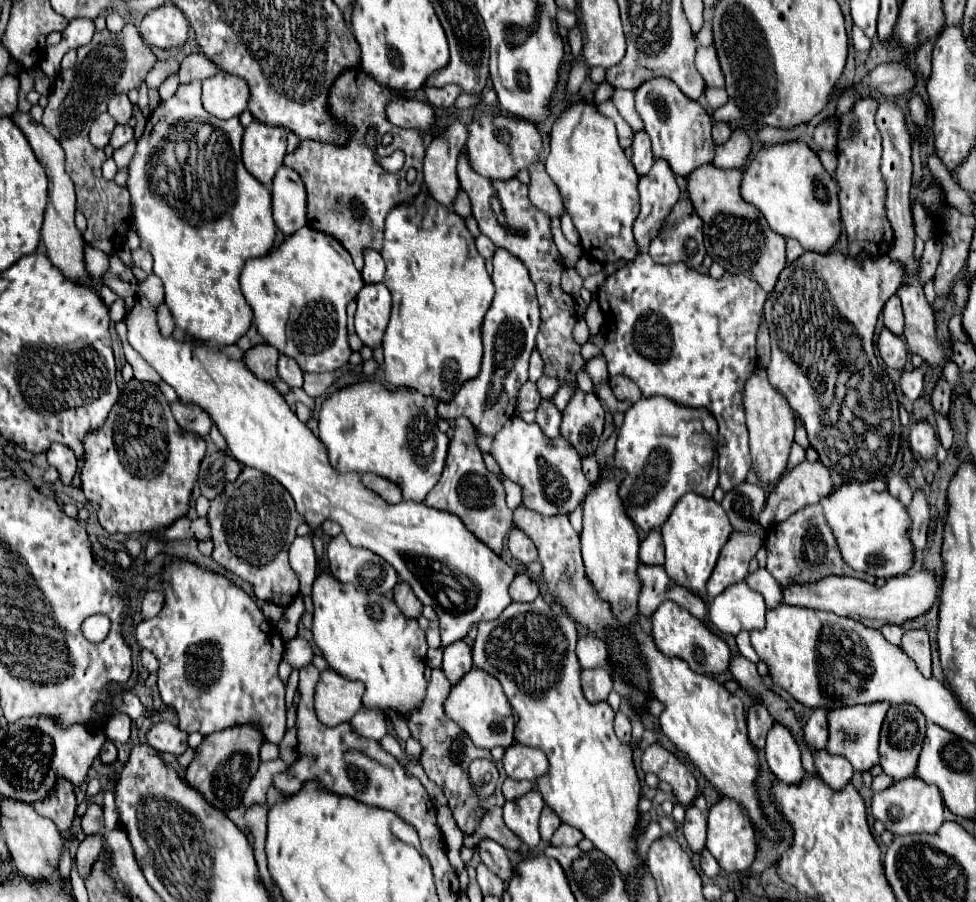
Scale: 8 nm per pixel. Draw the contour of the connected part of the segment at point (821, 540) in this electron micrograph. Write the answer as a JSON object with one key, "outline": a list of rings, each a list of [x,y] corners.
{"outline":[[[819,504],[805,506],[805,508],[797,510],[795,514],[791,514],[787,520],[783,520],[781,524],[769,528],[765,546],[767,546],[767,570],[781,586],[791,584],[793,580],[813,582],[813,580],[821,580],[831,574],[865,578],[863,574],[859,574],[857,570],[849,568],[843,562],[839,548],[835,544],[835,538],[825,522],[825,516],[823,516],[823,510],[819,508]]]}

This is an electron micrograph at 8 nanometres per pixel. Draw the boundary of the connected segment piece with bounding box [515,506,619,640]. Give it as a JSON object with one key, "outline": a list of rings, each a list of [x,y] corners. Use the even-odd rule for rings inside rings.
{"outline":[[[519,506],[515,510],[515,526],[525,530],[527,536],[535,542],[535,546],[539,550],[539,560],[543,564],[543,578],[549,586],[551,596],[563,608],[563,612],[567,616],[571,616],[571,620],[575,620],[579,626],[587,628],[601,640],[603,640],[603,636],[607,636],[607,624],[611,624],[611,628],[619,630],[619,624],[615,624],[615,620],[611,620],[611,606],[605,600],[599,600],[599,596],[595,596],[595,590],[591,588],[591,580],[587,580],[587,574],[583,572],[581,538],[573,530],[569,516],[559,514],[559,516],[547,518],[547,516],[539,516],[537,512],[533,512],[529,508]]]}

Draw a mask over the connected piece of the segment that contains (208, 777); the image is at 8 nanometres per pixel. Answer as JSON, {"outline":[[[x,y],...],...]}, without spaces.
{"outline":[[[243,724],[243,726],[233,726],[223,732],[215,732],[205,736],[201,746],[197,748],[197,758],[195,762],[187,768],[185,780],[191,784],[195,790],[199,790],[209,804],[219,808],[221,812],[233,810],[241,804],[245,790],[255,776],[259,768],[259,750],[265,742],[265,736],[257,724]]]}

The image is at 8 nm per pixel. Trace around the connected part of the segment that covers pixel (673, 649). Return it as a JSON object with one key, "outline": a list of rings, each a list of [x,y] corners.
{"outline":[[[663,602],[653,614],[653,638],[665,656],[677,656],[685,660],[697,674],[721,674],[731,662],[731,646],[715,632],[711,632],[701,620],[695,620],[691,612],[679,608],[675,602]]]}

